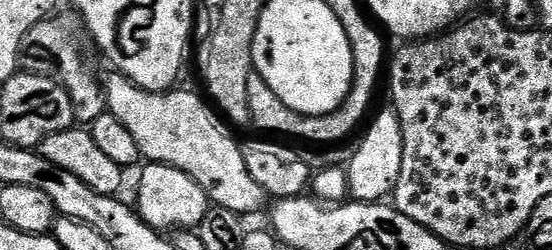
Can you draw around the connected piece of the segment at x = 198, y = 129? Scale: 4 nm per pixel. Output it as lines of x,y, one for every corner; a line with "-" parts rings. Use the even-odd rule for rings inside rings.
120,73
112,74
104,76
103,79
103,94
108,114
119,117
119,121
123,121
125,128
131,132
131,137
135,137
135,145
139,145
142,160
171,165
175,169
187,173
201,186
210,204
233,211
239,216
253,215
267,202
265,190
252,179
251,173
247,173
247,164
243,162
241,143
233,140
213,120
214,108
204,98
201,100
193,91
177,91
178,89
170,89
166,92
144,91
142,87
135,86
127,76

